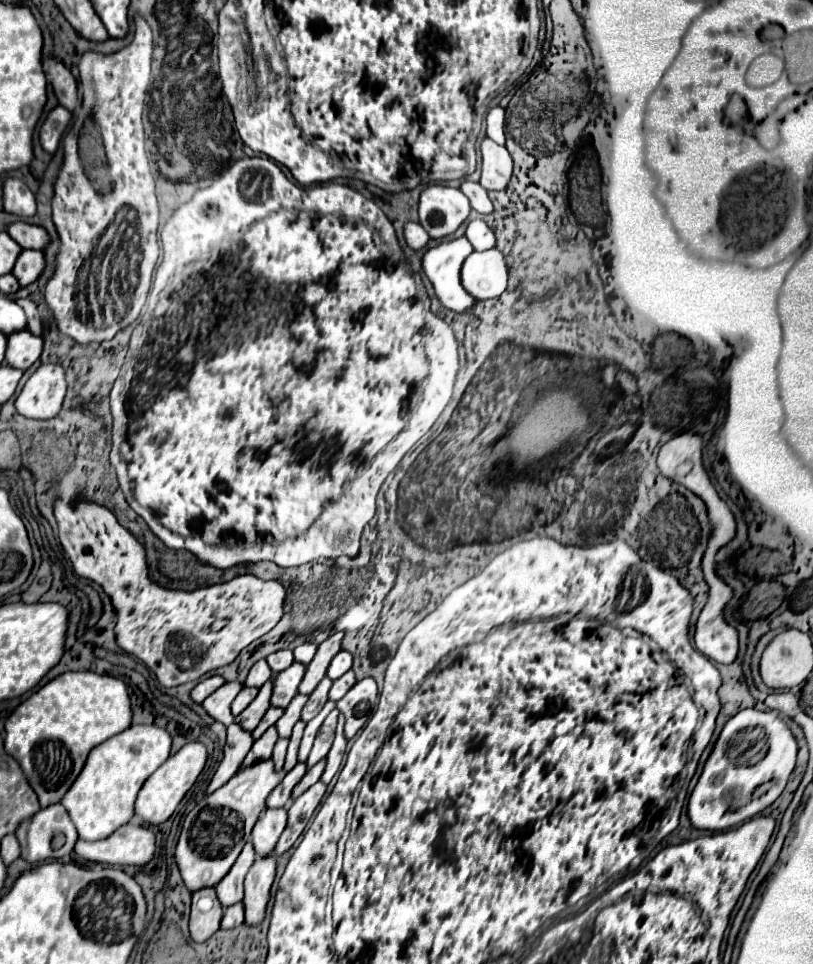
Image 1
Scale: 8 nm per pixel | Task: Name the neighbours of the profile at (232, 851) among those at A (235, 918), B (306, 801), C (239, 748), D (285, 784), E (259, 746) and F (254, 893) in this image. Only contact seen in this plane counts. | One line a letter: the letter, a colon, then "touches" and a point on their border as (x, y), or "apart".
A: apart
B: apart
C: touches (224, 783)
D: touches (271, 791)
E: touches (261, 761)
F: apart

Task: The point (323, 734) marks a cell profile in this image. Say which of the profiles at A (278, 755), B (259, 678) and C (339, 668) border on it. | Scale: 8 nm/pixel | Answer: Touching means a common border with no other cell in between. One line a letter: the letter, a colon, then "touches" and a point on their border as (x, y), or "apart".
A: apart
B: apart
C: apart

